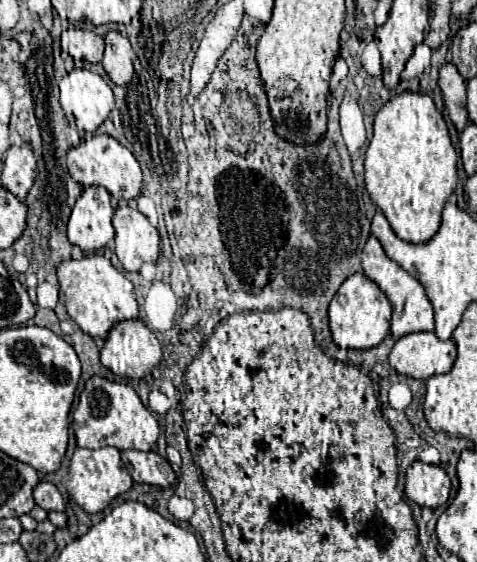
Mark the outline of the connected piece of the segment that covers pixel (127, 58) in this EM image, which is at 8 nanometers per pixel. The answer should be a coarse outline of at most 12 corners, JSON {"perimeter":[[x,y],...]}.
{"perimeter":[[116,30],[106,34],[102,68],[118,86],[134,74],[134,50]]}

